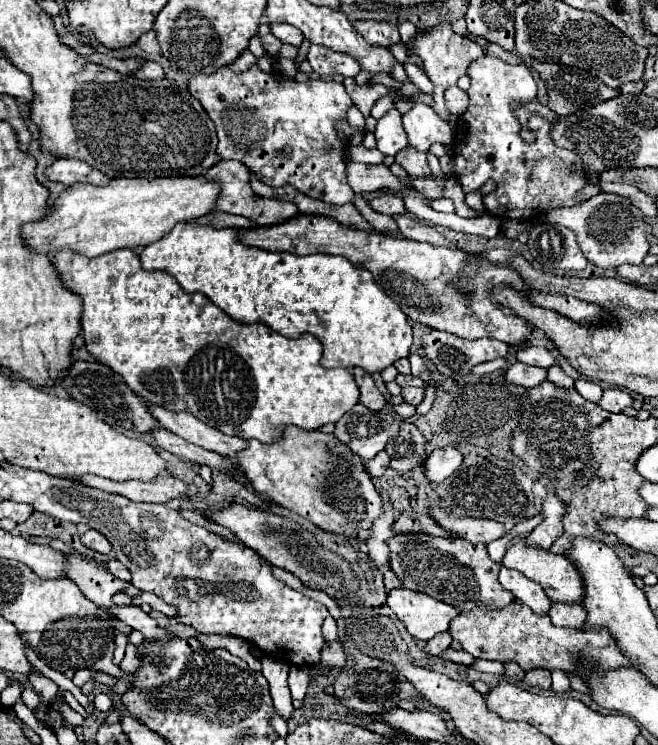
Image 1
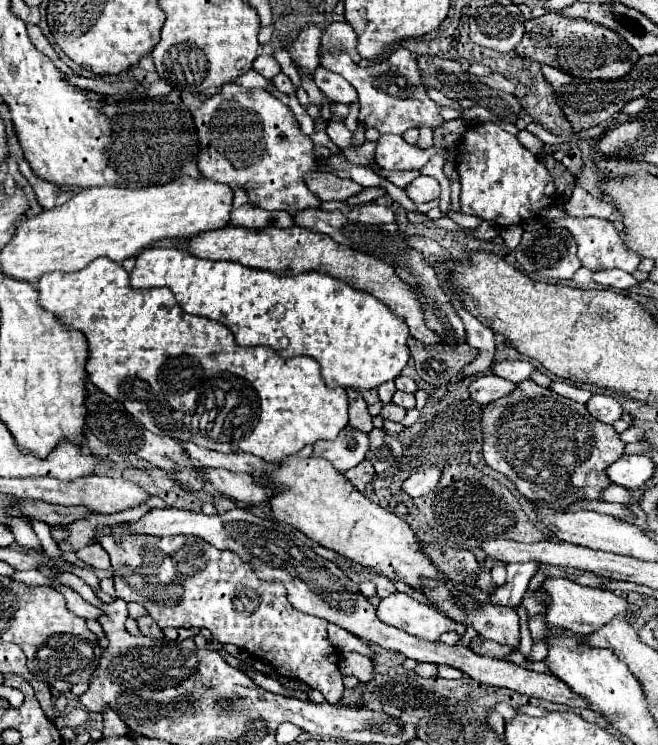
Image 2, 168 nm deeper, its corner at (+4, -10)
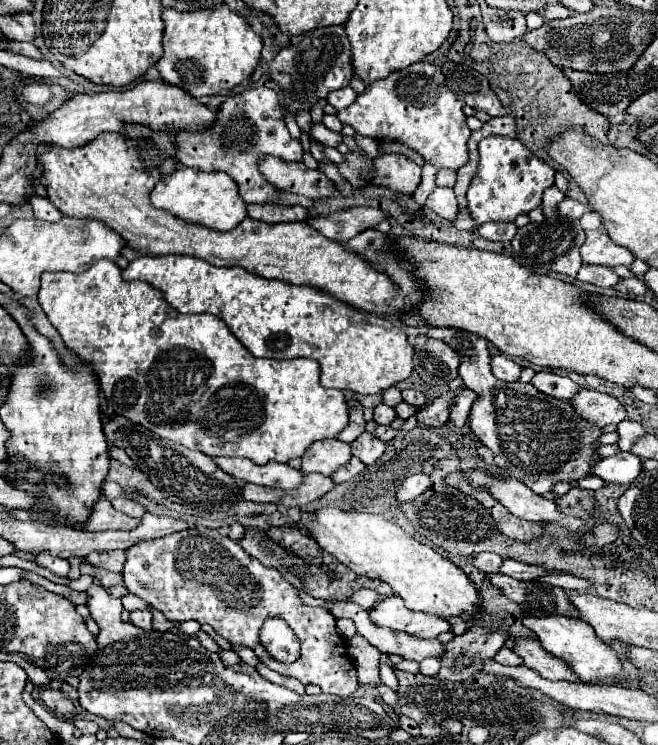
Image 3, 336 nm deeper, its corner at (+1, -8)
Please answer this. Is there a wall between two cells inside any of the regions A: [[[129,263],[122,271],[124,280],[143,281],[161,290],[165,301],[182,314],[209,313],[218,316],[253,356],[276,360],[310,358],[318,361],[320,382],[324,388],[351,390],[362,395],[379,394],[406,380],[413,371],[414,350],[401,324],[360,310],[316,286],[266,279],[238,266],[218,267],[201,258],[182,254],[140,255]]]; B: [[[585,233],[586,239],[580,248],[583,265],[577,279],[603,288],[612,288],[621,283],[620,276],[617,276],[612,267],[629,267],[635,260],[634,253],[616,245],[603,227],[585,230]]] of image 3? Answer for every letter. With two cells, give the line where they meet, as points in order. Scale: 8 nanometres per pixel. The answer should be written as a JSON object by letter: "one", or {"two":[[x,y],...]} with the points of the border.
{"A":"one","B":{"two":[[583,264],[607,265],[611,268]]}}

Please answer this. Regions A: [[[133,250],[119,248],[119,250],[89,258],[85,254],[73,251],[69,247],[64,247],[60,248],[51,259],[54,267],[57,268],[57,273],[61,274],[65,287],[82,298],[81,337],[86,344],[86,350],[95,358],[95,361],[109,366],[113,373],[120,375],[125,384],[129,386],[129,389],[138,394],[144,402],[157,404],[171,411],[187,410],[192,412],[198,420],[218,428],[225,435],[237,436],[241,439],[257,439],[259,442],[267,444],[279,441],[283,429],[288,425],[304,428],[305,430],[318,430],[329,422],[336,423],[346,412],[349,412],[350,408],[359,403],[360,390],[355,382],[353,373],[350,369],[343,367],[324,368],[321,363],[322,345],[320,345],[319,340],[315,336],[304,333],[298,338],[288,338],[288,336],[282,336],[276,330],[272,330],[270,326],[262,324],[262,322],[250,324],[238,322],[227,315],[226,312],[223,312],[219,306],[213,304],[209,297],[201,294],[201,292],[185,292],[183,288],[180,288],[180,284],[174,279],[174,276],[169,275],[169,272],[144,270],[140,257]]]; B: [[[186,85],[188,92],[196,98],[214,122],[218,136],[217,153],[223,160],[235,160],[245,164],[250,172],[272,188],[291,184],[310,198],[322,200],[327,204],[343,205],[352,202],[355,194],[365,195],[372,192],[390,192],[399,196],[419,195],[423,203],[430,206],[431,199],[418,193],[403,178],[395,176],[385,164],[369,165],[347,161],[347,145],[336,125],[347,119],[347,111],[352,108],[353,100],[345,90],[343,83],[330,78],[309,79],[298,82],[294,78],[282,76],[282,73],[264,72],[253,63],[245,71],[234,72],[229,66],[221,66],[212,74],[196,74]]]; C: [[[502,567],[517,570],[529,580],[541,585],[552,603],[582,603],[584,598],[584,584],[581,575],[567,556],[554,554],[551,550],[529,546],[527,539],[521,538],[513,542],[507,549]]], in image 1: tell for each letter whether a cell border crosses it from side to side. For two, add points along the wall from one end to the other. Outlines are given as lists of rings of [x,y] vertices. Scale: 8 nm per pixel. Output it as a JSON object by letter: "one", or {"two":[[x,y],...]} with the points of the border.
{"A":"one","B":{"two":[[348,161],[346,163],[345,178],[348,185],[356,193]]},"C":"one"}

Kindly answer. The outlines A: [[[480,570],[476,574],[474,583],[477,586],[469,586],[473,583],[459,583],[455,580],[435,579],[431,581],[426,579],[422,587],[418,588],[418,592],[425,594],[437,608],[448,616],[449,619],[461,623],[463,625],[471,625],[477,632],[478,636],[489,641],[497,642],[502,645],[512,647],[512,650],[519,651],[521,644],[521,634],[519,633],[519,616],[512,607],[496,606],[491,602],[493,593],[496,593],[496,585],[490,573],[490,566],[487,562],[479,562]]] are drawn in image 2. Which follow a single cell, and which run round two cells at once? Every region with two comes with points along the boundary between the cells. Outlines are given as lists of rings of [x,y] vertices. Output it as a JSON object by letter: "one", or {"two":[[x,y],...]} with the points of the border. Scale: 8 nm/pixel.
{"A":"one"}

